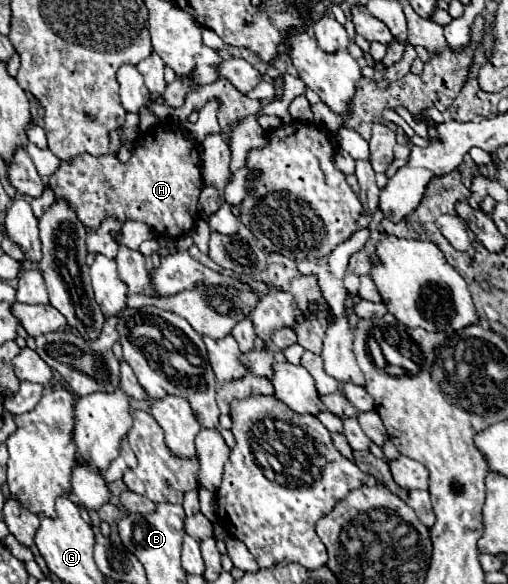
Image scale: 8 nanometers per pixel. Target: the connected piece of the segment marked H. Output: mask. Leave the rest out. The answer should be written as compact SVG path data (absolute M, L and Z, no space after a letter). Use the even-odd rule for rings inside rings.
M158 124L150 130L152 140L138 140L132 158L120 162L114 154L92 156L80 154L70 162L62 162L50 176L48 188L54 190L56 202L64 200L76 212L78 220L94 232L104 218L112 216L120 222L138 220L156 230L162 238L180 238L192 232L198 214L198 196L204 188L200 174L200 154L192 140L184 132L176 132L176 126ZM122 170L122 198L116 190Z

